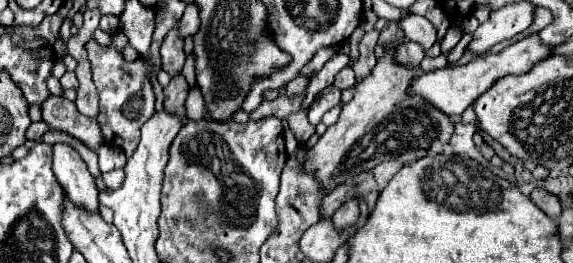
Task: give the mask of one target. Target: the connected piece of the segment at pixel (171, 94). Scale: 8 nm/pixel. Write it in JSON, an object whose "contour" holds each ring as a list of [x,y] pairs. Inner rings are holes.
{"contour":[[[176,76],[174,80],[170,80],[170,84],[164,88],[164,110],[178,116],[182,126],[188,122],[186,118],[186,110],[184,110],[184,102],[186,102],[186,96],[188,96],[188,84],[184,80],[184,76]]]}

